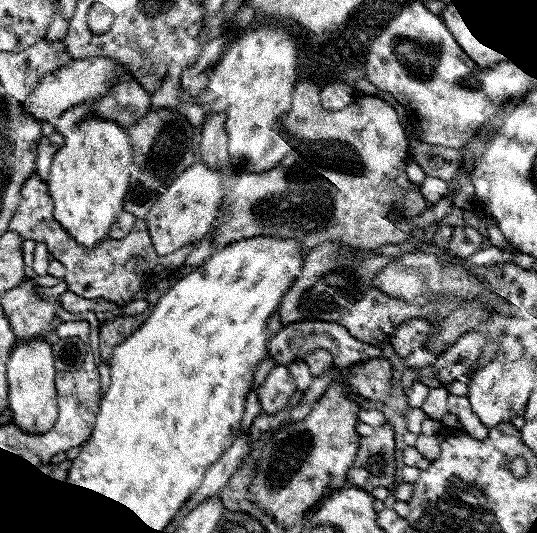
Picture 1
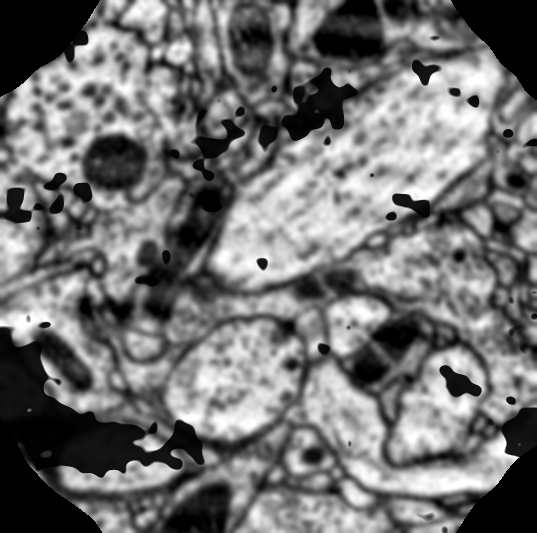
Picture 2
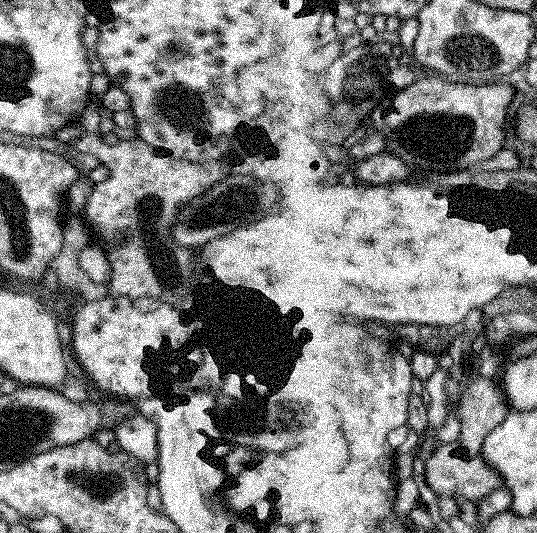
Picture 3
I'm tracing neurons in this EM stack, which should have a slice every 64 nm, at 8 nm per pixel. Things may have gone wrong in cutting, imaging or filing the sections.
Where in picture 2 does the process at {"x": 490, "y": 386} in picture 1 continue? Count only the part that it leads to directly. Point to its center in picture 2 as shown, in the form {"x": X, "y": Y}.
{"x": 148, "y": 15}

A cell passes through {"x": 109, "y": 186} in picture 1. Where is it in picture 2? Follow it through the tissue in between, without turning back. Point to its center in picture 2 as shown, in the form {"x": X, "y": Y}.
{"x": 438, "y": 406}

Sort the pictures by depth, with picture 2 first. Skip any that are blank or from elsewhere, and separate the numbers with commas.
2, 3, 1

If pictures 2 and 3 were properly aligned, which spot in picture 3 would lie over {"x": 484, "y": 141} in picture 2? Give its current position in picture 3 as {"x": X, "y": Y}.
{"x": 471, "y": 306}

